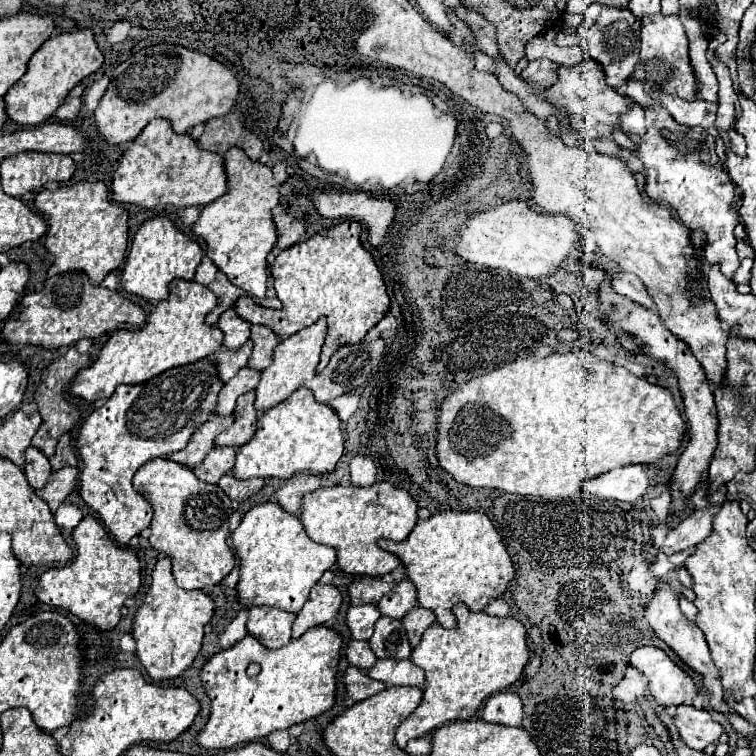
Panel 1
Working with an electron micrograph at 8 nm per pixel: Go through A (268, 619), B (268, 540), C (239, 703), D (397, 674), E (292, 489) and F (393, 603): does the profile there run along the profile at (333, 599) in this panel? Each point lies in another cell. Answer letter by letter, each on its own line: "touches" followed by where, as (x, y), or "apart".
A: touches (292, 625)
B: touches (308, 598)
C: touches (308, 629)
D: apart
E: apart
F: apart

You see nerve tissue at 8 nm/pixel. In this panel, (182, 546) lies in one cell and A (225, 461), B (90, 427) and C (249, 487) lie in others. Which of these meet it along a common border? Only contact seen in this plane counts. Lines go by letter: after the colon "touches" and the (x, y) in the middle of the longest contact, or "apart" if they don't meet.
A: touches (202, 479)
B: touches (141, 492)
C: touches (225, 493)

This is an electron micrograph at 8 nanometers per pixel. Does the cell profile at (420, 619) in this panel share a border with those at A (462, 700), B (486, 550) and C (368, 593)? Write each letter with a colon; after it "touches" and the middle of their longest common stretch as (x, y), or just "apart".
A: touches (422, 635)
B: touches (430, 610)
C: apart

